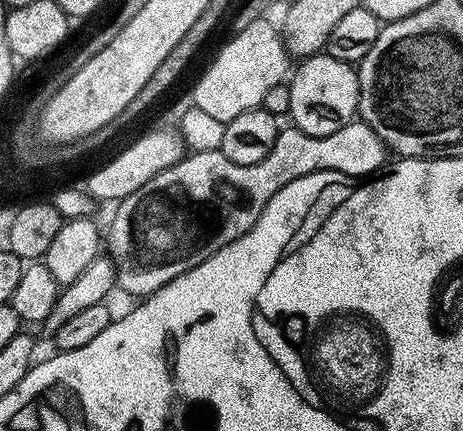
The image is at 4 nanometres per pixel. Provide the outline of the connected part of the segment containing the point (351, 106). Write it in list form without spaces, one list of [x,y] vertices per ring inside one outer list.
[[[326,52],[305,57],[299,64],[288,84],[291,123],[311,136],[332,134],[334,130],[351,123],[359,111],[360,103],[360,83],[353,65],[335,59]]]

